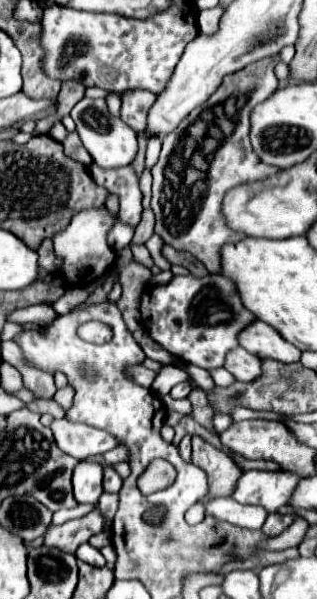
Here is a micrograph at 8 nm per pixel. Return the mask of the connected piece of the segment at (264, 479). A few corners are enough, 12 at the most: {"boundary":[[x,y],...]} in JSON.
{"boundary":[[247,470],[233,498],[273,514],[297,480],[285,472]]}

